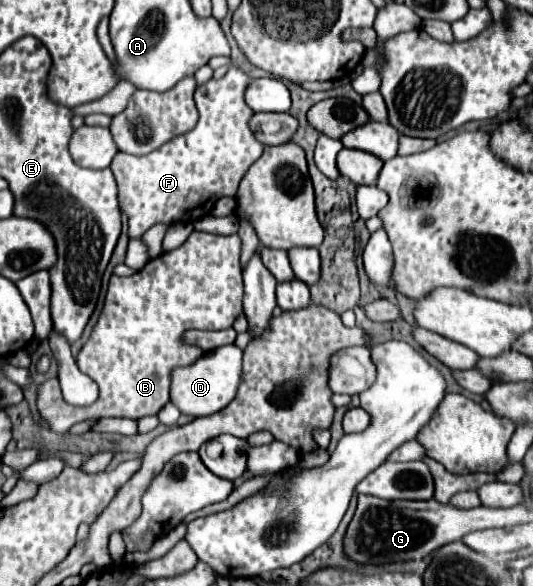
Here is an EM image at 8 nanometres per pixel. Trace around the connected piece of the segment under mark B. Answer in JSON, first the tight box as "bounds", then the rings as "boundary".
{"bounds":[38,232,244,432],"boundary":[[[192,232],[188,240],[170,252],[152,258],[142,270],[134,276],[122,278],[112,276],[110,288],[106,294],[104,310],[98,318],[98,324],[92,330],[90,340],[82,346],[78,354],[78,368],[88,374],[100,386],[100,398],[88,406],[70,410],[60,396],[58,380],[48,380],[38,386],[38,410],[48,420],[50,428],[56,432],[66,432],[74,424],[88,418],[106,418],[106,416],[122,416],[122,418],[142,418],[150,414],[158,414],[164,404],[170,400],[170,374],[174,368],[194,364],[204,352],[194,346],[186,346],[182,342],[182,332],[190,328],[198,330],[224,330],[230,328],[236,316],[243,310],[242,299],[244,285],[242,266],[240,266],[240,236],[216,236],[206,232]]]}

